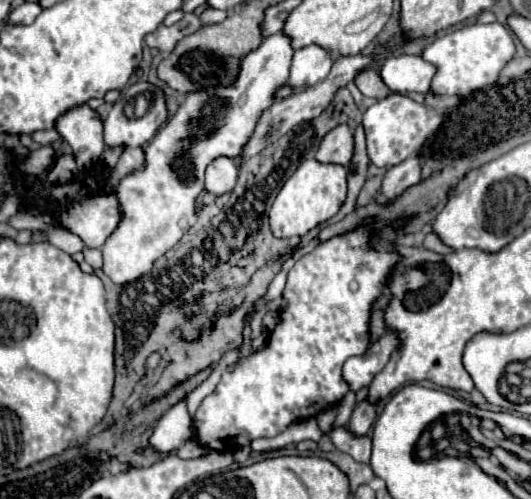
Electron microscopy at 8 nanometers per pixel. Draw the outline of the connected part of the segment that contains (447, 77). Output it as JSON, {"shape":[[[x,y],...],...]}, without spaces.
{"shape":[[[499,21],[489,25],[473,23],[437,37],[421,51],[421,57],[437,67],[429,87],[431,93],[467,97],[473,91],[497,83],[501,69],[515,57],[515,43],[509,27]]]}

